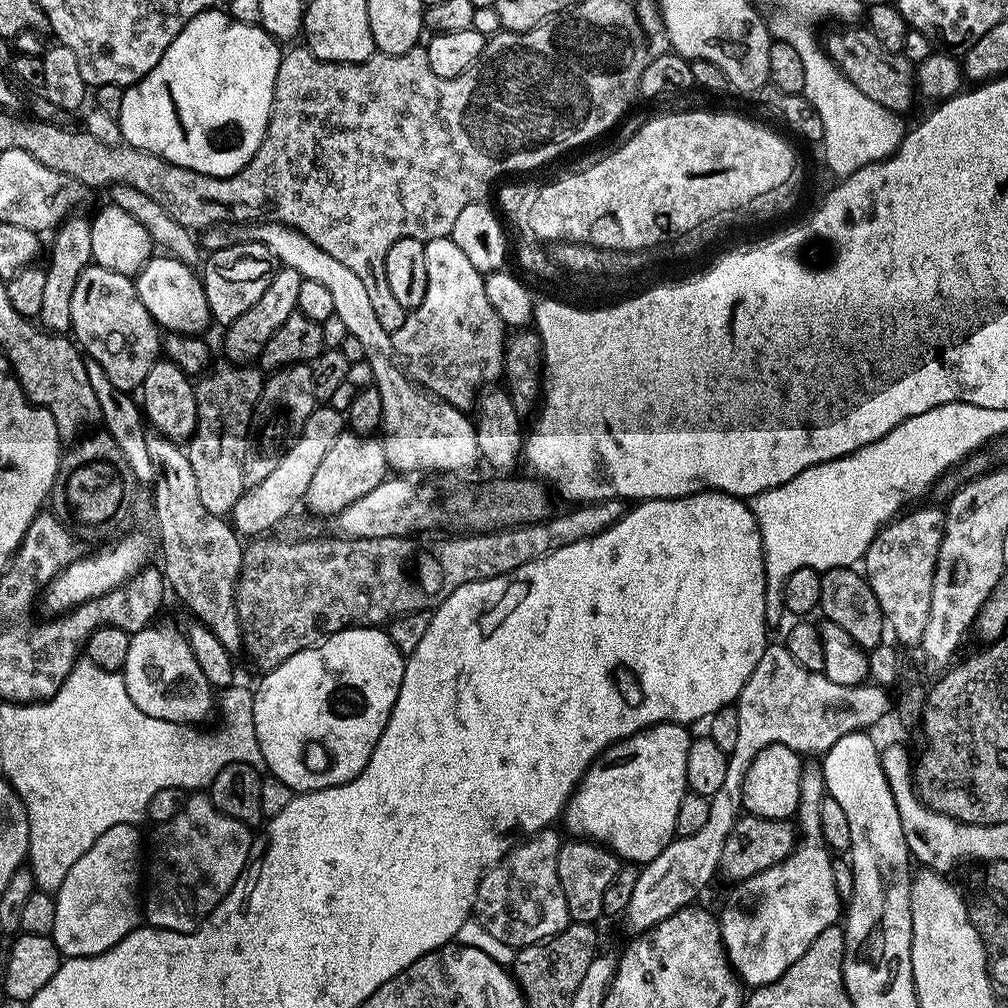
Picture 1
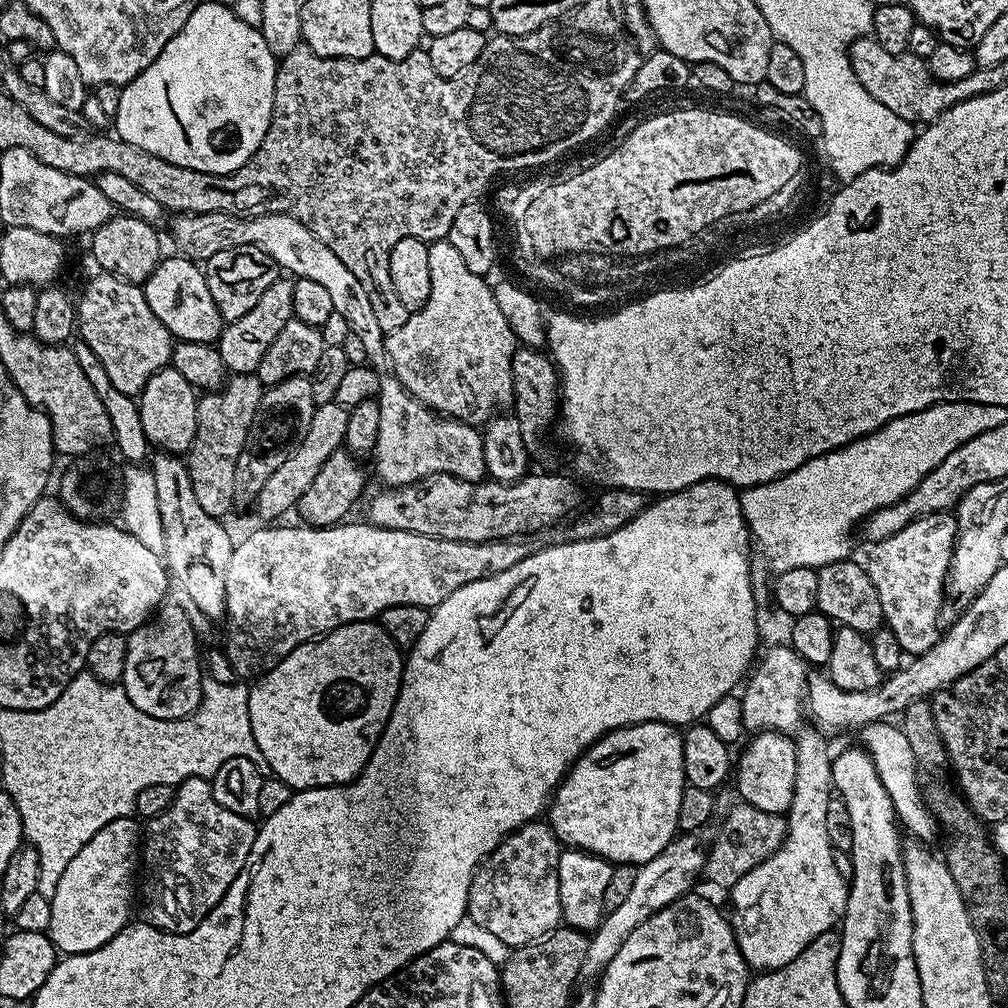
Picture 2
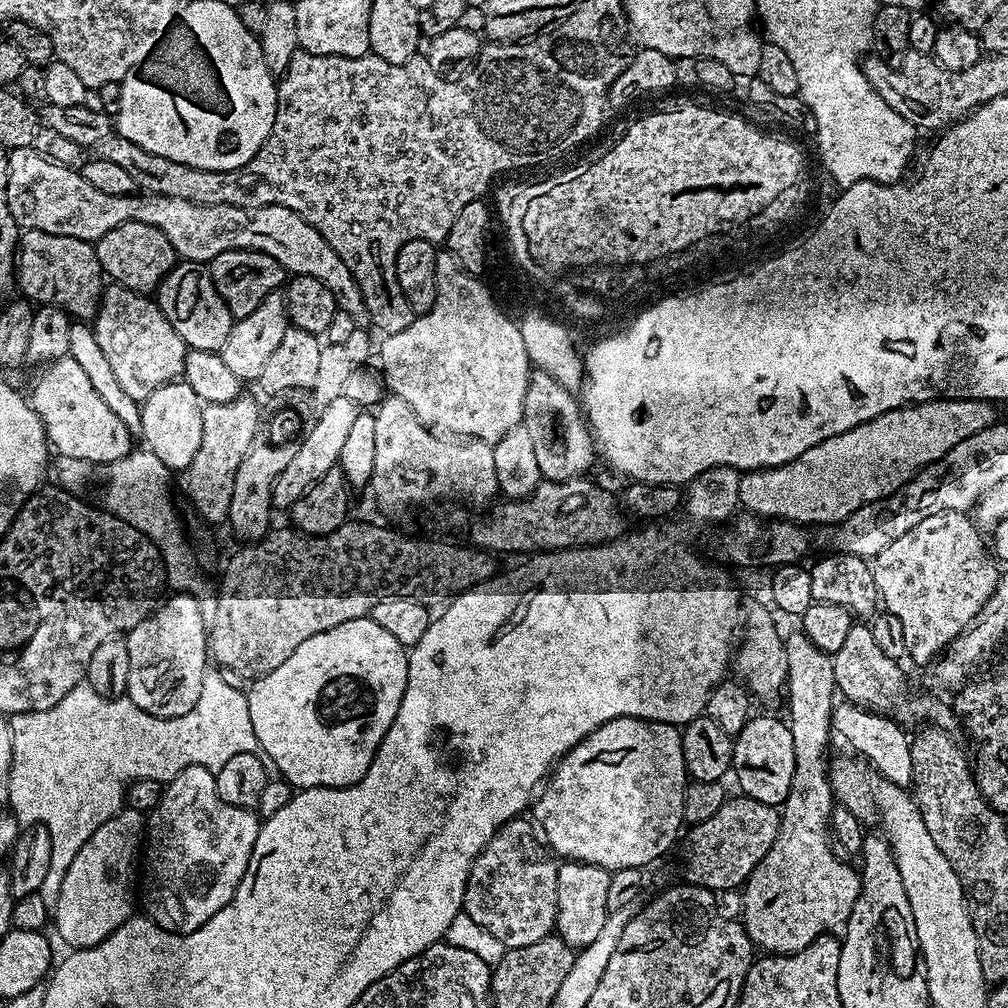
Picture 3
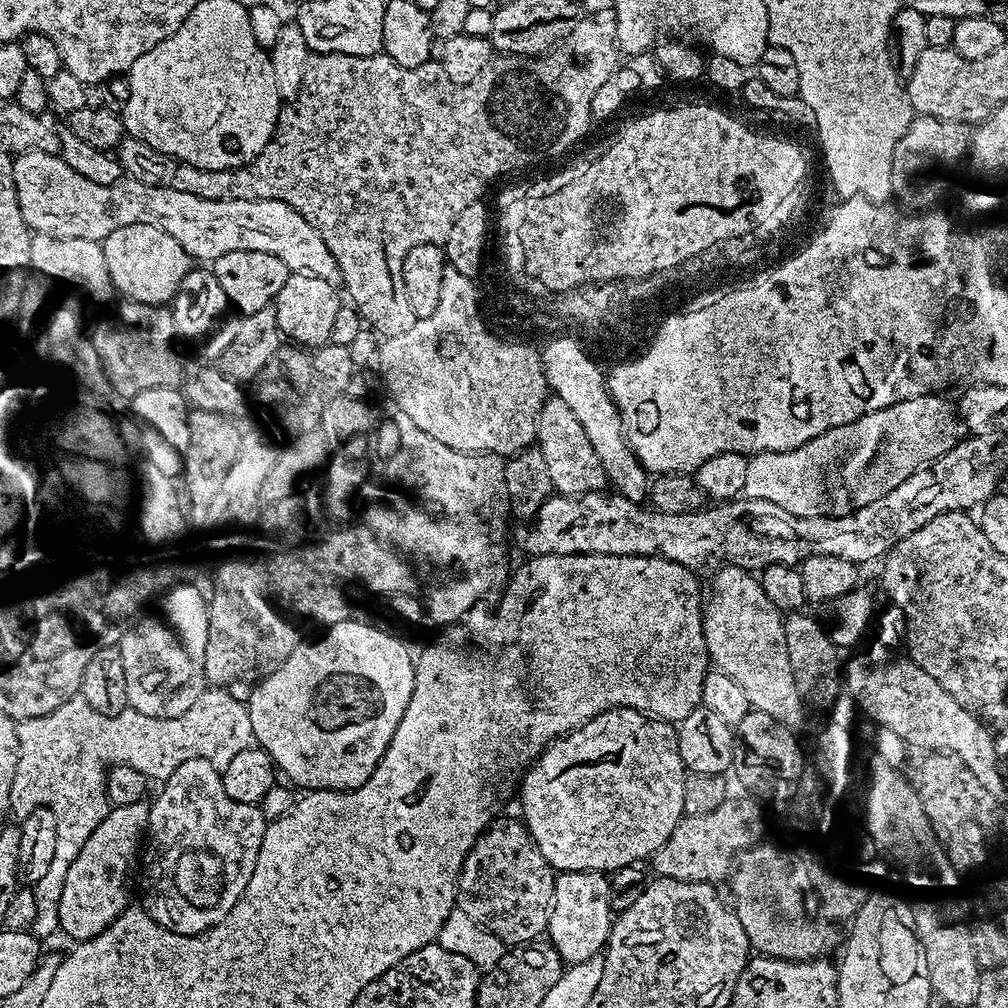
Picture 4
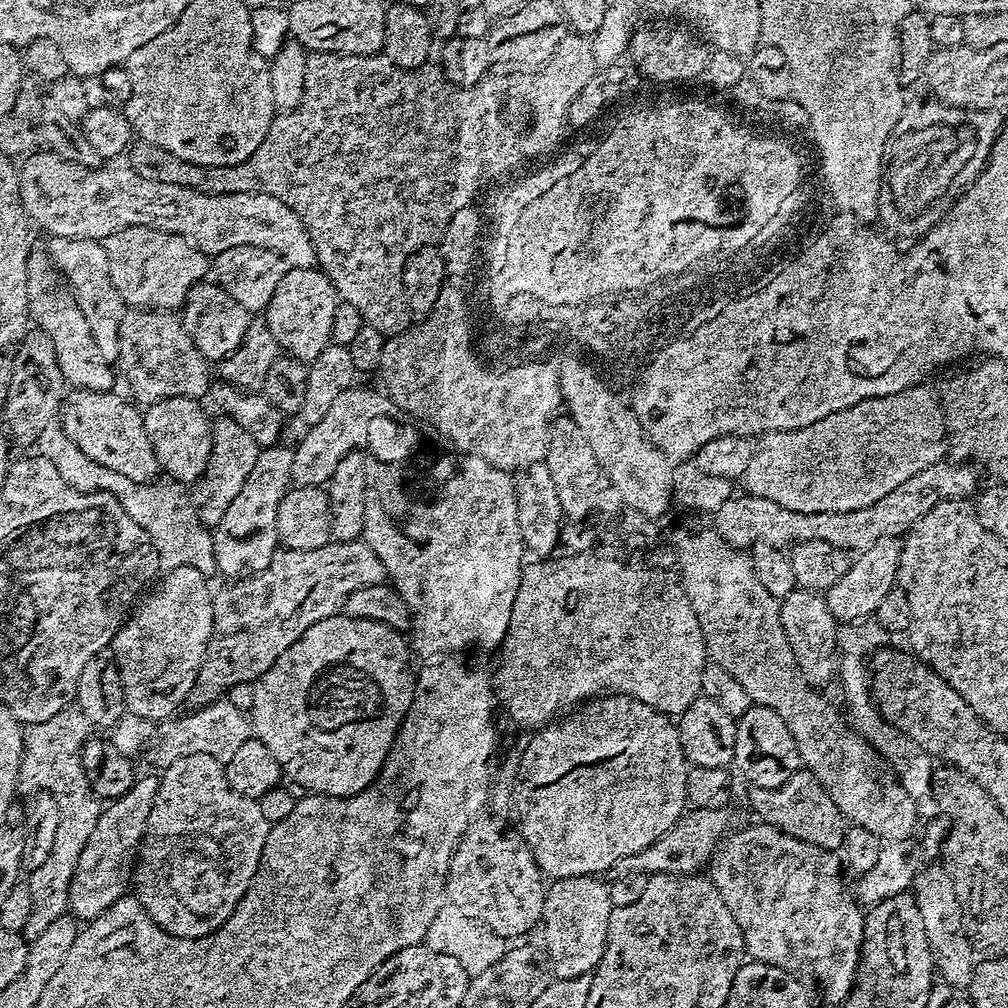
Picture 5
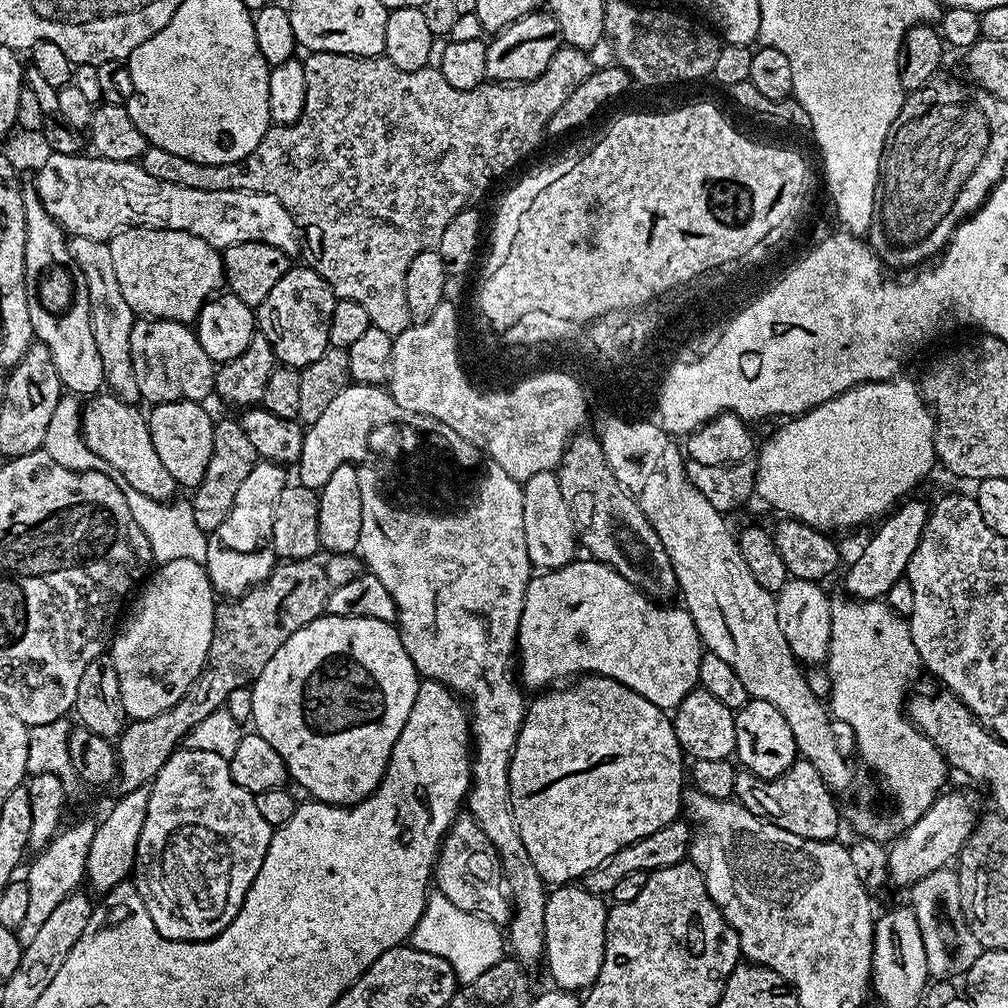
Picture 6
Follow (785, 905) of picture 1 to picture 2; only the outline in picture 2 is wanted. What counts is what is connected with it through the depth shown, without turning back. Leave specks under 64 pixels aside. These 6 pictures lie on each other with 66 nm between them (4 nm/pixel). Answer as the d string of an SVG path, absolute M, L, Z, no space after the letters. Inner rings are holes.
M806 728L795 737L794 798L786 813L788 833L784 845L774 854L770 854L766 862L754 866L750 874L742 874L742 878L738 878L738 882L730 889L732 930L742 950L742 958L748 963L749 969L757 973L773 972L794 962L794 958L798 958L798 954L802 954L802 950L806 950L806 946L810 946L814 938L833 931L843 921L848 901L849 881L844 880L834 866L833 846L826 834L826 806L834 799L832 787L834 752L833 749L828 749L823 731L815 732L812 728Z

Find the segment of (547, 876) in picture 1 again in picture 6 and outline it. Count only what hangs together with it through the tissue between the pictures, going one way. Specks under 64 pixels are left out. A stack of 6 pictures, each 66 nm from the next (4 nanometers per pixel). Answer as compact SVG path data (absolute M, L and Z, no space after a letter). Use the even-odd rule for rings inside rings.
M467 814L457 816L440 842L434 865L434 888L450 898L454 908L484 916L497 926L507 925L510 919L510 897L500 867L500 856L490 838L482 834L480 827Z

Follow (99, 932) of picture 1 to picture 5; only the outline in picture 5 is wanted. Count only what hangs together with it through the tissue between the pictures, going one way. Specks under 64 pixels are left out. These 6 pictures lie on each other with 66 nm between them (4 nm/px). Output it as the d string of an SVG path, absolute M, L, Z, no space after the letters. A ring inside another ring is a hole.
M141 775L134 780L130 790L113 799L101 811L90 838L86 838L86 846L78 858L78 870L74 870L74 878L70 882L68 907L77 921L87 922L101 916L129 891L134 880L140 841L144 838L146 822L150 822L150 809L154 807L154 794L158 794L159 785L159 775Z

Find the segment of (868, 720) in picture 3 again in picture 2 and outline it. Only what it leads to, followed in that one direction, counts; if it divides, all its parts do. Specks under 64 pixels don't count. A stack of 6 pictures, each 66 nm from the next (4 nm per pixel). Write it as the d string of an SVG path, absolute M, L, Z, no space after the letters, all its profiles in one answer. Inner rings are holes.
M892 722L868 724L859 729L859 743L874 762L874 770L878 770L878 778L882 778L882 786L886 786L886 794L890 794L890 802L894 802L897 819L902 823L905 833L920 842L929 842L936 836L938 825L936 817L924 803L924 793L921 781L918 779L918 769L914 750L910 746L910 738L906 738L903 727L892 725Z

